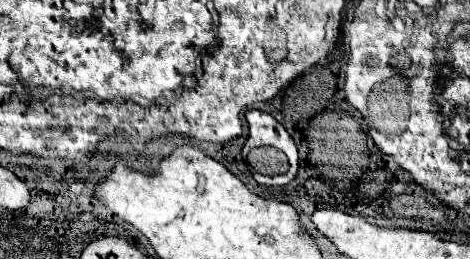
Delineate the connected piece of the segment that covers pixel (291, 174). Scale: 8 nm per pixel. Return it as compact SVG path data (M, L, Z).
M249 110L245 116L249 122L249 138L242 150L245 162L251 148L273 146L273 148L279 148L287 156L290 164L288 172L278 176L265 176L252 170L253 178L258 184L268 187L289 184L295 178L300 166L300 158L293 138L283 126L279 126L279 122L271 114L265 114L261 110Z

